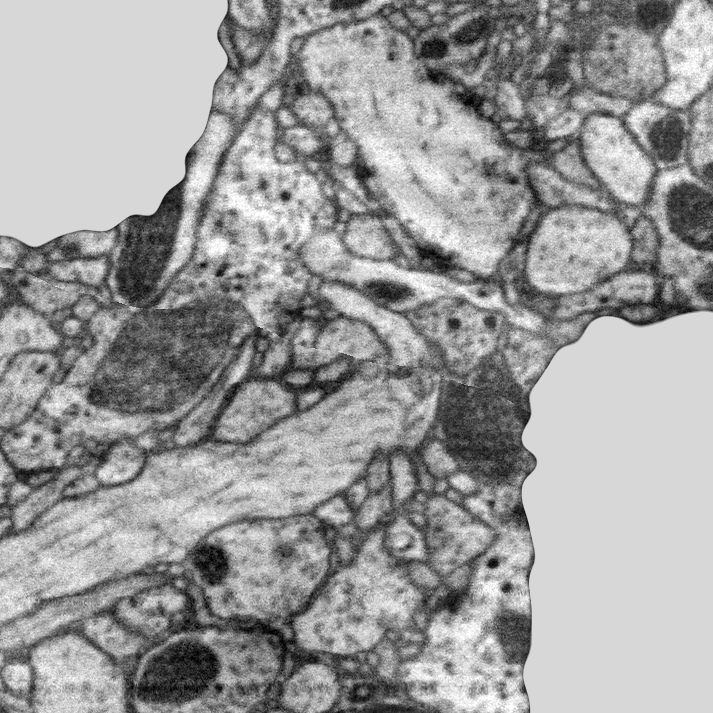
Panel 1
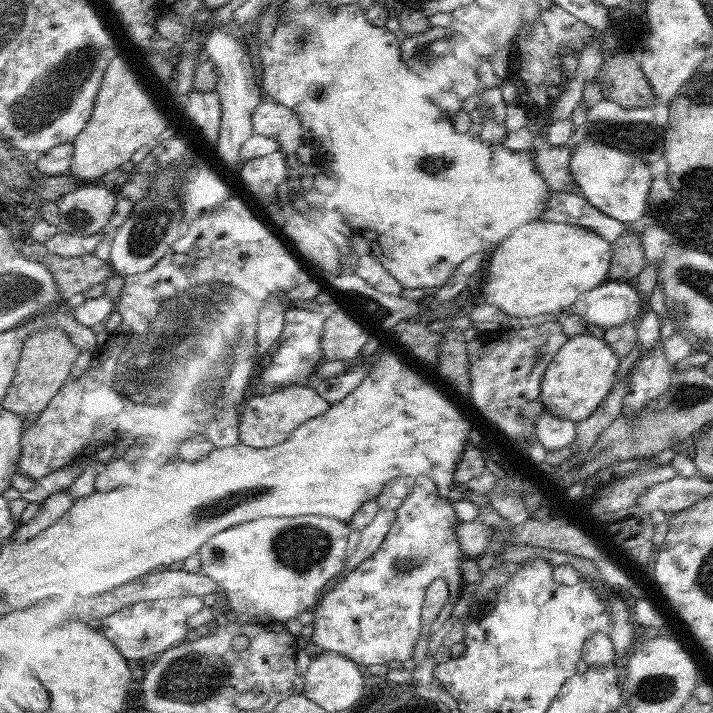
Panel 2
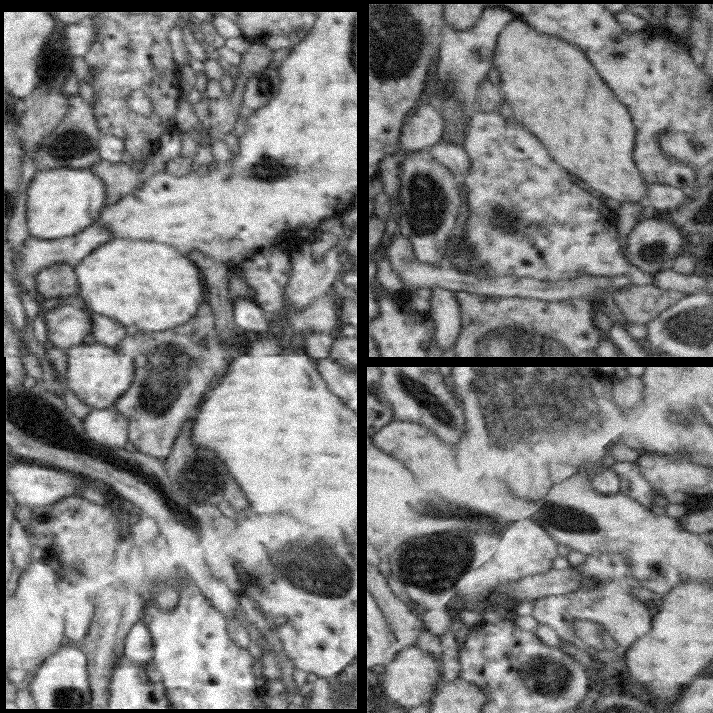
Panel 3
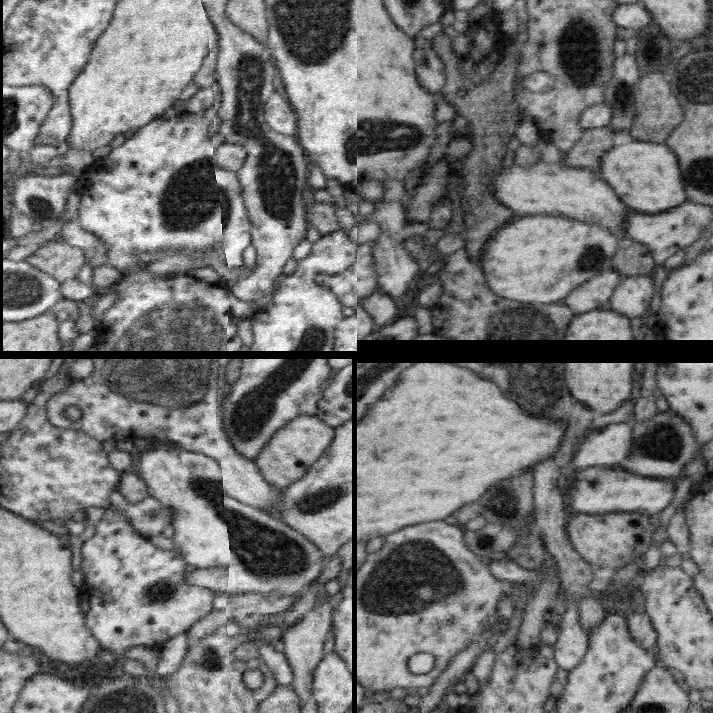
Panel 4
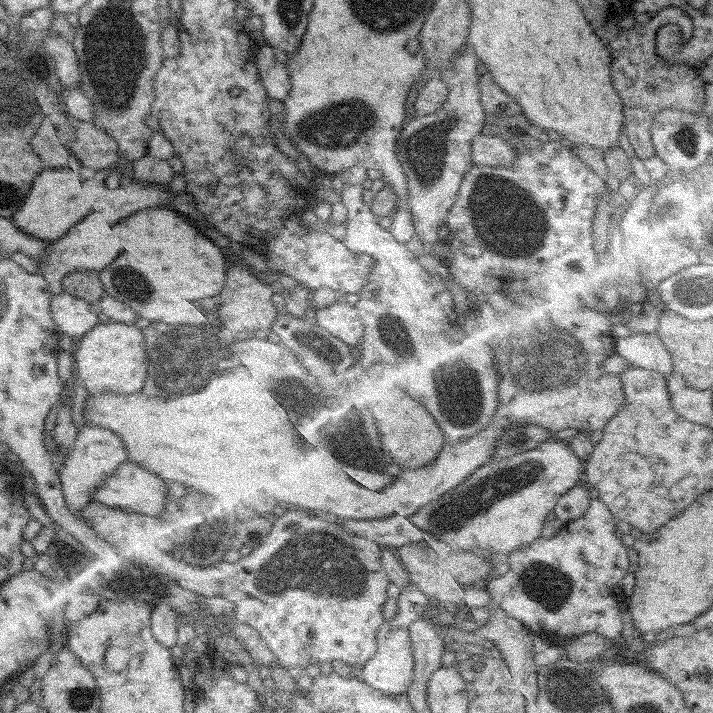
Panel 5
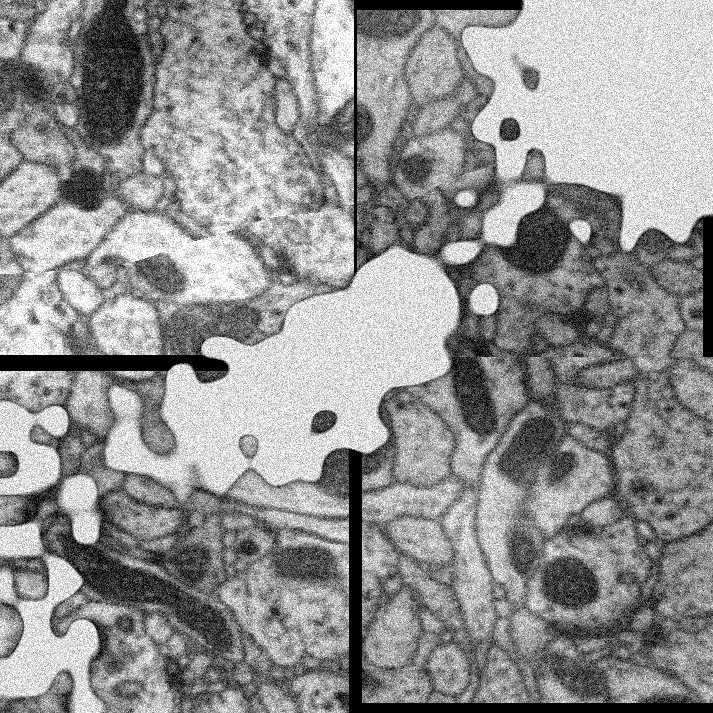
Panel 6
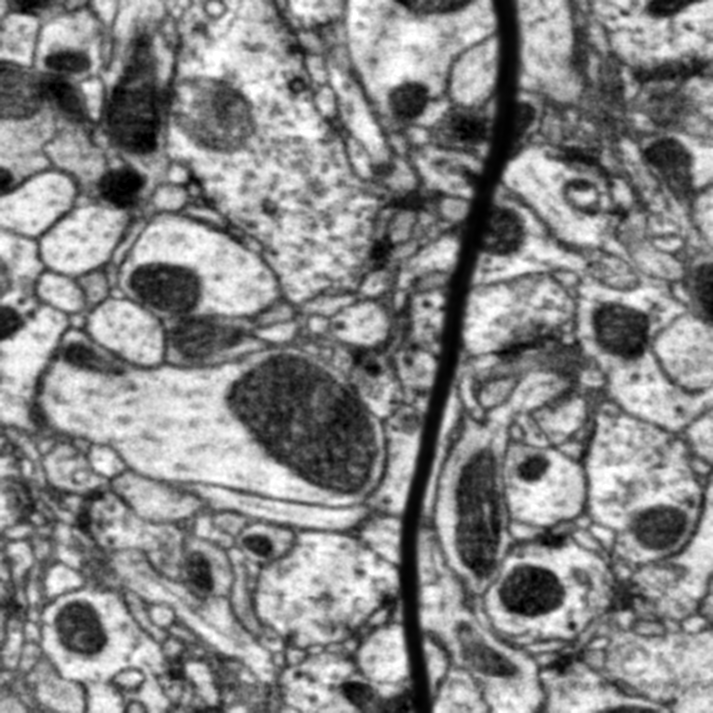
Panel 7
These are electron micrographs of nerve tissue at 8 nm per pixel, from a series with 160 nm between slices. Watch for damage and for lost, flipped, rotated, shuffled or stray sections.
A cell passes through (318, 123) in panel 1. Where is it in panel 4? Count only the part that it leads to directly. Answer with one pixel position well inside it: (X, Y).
(278, 115)

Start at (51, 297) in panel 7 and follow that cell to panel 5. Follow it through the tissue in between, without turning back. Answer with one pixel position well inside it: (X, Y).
(76, 317)

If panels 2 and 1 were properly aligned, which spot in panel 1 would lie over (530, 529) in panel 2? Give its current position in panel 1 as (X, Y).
(503, 538)

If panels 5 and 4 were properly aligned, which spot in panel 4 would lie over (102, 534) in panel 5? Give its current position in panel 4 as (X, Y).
(612, 537)

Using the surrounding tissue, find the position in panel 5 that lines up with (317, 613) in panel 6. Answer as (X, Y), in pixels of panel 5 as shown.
(325, 608)

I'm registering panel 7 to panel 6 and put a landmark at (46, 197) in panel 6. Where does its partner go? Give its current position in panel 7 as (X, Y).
(76, 196)

